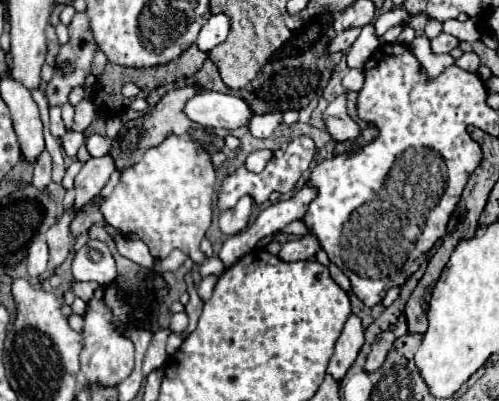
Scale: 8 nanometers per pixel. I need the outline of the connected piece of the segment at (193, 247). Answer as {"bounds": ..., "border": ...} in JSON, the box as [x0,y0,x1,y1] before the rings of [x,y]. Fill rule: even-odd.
{"bounds":[84,135,226,277],"border":[[[172,135],[162,145],[148,149],[138,163],[124,169],[110,197],[94,197],[84,205],[84,211],[98,205],[112,227],[128,239],[144,241],[156,259],[164,259],[174,249],[182,249],[200,265],[202,277],[220,277],[226,269],[220,257],[206,259],[200,251],[200,241],[210,227],[214,183],[216,171],[210,155],[188,135]]]}

